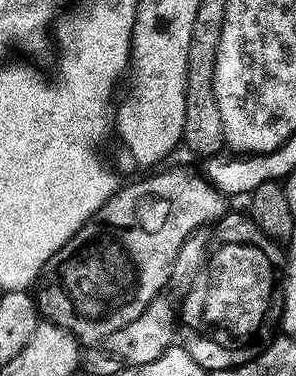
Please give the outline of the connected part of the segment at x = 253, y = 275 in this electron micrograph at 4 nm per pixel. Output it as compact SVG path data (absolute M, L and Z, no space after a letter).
M212 247L209 248L208 259L204 263L204 267L211 271L211 277L207 275L207 319L209 325L217 325L217 331L221 329L221 325L225 325L225 329L229 331L247 331L247 333L239 333L243 337L243 345L247 341L258 338L266 326L261 317L271 317L275 311L275 301L279 299L279 284L273 280L273 271L267 269L265 259L247 247Z

